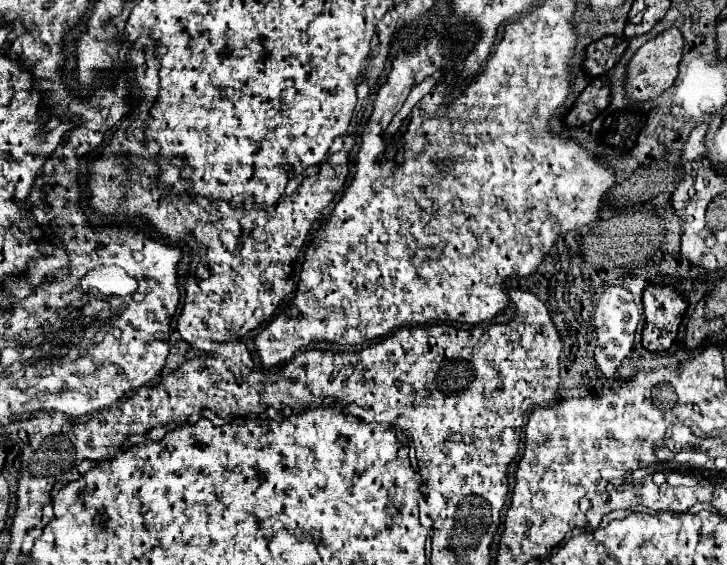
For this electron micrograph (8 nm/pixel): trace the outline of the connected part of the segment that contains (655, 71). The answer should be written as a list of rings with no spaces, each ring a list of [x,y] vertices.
[[[669,28],[657,38],[645,42],[627,66],[627,94],[635,100],[649,100],[663,94],[677,78],[679,62],[683,58],[683,46],[683,34],[677,28]]]

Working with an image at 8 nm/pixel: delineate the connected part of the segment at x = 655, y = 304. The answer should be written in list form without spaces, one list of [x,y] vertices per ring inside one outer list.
[[[649,286],[643,292],[645,328],[643,346],[649,352],[665,352],[677,336],[677,328],[689,306],[673,286]]]

